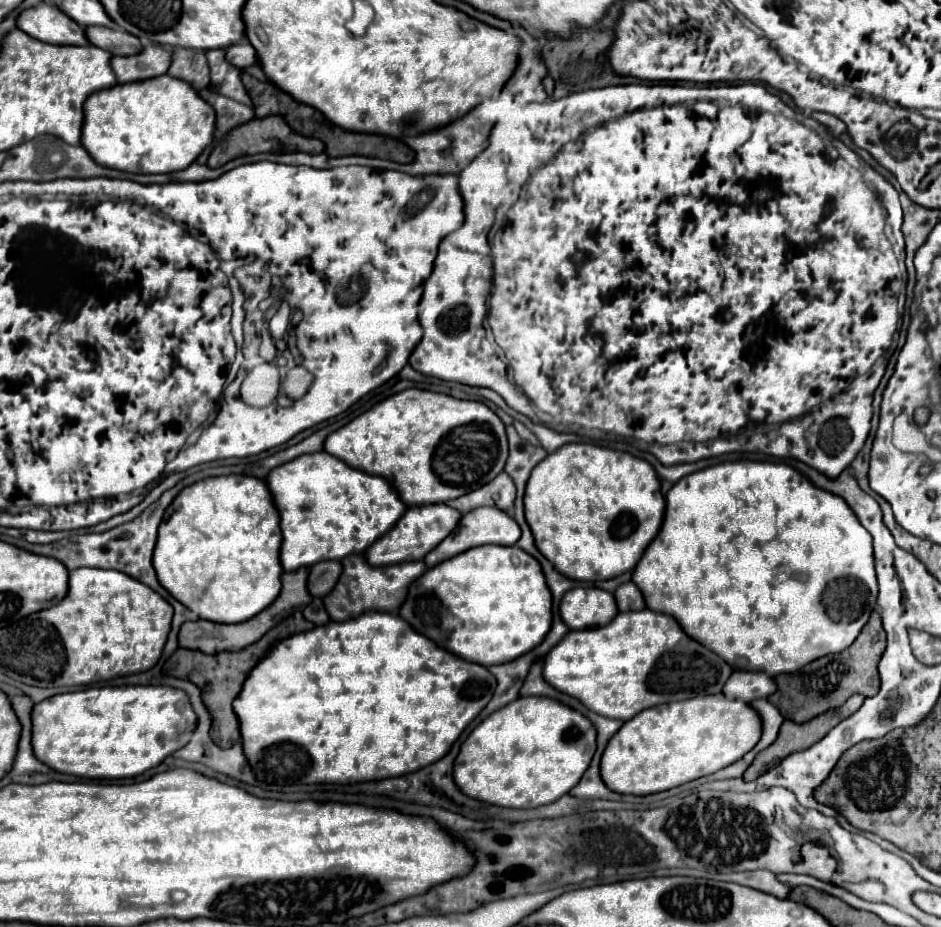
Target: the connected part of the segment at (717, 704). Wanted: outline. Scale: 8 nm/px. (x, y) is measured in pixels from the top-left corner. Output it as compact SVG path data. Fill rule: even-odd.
M723 693L651 707L623 723L603 757L603 781L611 791L649 795L711 775L749 753L761 739L761 715L753 705Z

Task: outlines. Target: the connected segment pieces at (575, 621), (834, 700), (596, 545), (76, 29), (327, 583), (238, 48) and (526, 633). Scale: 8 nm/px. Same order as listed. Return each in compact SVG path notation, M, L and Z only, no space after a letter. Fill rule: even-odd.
M577 587L563 597L559 611L569 629L589 629L607 625L619 609L613 593L597 587Z
M877 611L871 613L867 625L863 627L861 635L855 639L851 647L847 647L841 653L831 653L825 657L819 657L799 671L791 675L777 675L777 691L769 695L767 699L779 707L781 715L785 719L791 719L795 723L805 723L813 719L819 713L825 713L827 709L837 709L841 707L847 697L853 693L861 693L865 697L873 697L879 691L879 673L877 673L877 663L881 659L881 653L885 651L885 629L881 623L881 615Z
M567 443L549 453L527 481L525 519L535 535L535 545L551 559L559 573L575 581L605 581L631 571L659 533L663 515L665 497L655 469L645 459L625 451L613 451L591 443Z
M47 3L25 9L17 19L17 27L39 41L53 45L89 45L85 29Z
M321 561L321 563L315 563L311 567L309 581L307 581L309 593L313 597L325 597L335 587L341 571L343 571L343 567L341 567L339 561Z
M247 41L237 43L237 45L231 45L227 49L227 61L231 61L239 69L247 69L247 67L253 67L253 65L259 63L253 45L247 43Z
M481 545L425 571L411 587L399 615L439 647L485 667L535 649L551 629L553 597L533 555L511 545Z

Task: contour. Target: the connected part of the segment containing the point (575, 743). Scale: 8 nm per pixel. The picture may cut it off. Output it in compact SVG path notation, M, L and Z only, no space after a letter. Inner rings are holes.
M519 697L471 731L455 759L453 777L473 799L499 807L541 807L579 783L593 759L595 739L593 723L579 711L549 697Z

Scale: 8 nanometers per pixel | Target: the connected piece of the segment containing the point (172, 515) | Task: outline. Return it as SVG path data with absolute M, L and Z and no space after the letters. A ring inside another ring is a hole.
M223 475L197 481L173 499L159 525L153 567L159 583L185 607L197 611L201 619L215 623L239 623L255 617L277 599L283 575L279 549L279 511L271 499L267 483L251 475Z

